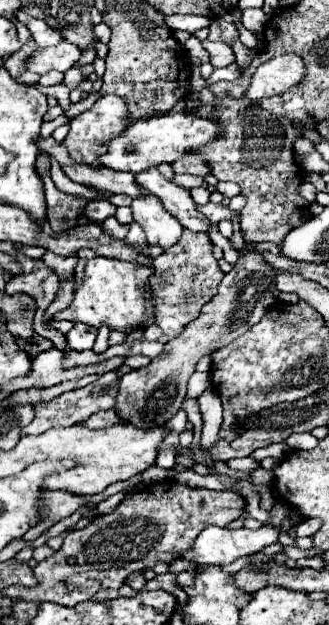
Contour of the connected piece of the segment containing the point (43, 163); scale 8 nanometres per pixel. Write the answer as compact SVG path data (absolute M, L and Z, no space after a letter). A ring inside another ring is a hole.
M39 157L35 161L35 171L39 173L43 187L45 187L45 199L47 199L47 221L53 231L71 229L77 225L79 217L83 215L87 207L87 199L79 199L73 195L67 195L55 187L49 175L49 157Z

